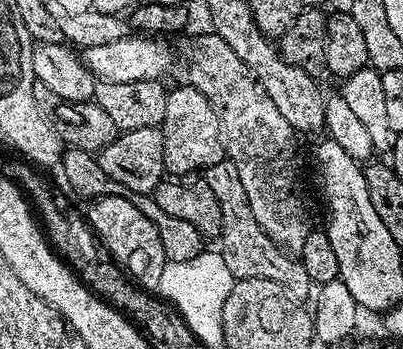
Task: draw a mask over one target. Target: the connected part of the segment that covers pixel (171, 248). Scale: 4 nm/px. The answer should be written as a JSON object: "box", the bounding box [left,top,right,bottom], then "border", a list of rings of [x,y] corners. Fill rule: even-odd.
{"box":[60,148,204,262],"border":[[[70,148],[63,153],[60,163],[60,171],[66,177],[66,182],[85,200],[93,200],[103,198],[104,196],[120,196],[124,200],[128,200],[128,204],[136,204],[136,208],[140,208],[140,212],[144,212],[144,216],[148,216],[148,220],[152,220],[152,224],[156,224],[156,232],[160,232],[160,240],[164,244],[164,252],[167,259],[172,262],[180,260],[192,260],[192,256],[196,256],[196,242],[204,242],[204,235],[196,228],[192,228],[192,224],[188,224],[186,220],[179,220],[176,216],[168,216],[168,212],[164,212],[164,208],[160,208],[160,204],[156,204],[153,196],[141,194],[140,192],[132,192],[128,188],[124,188],[124,184],[116,184],[116,180],[112,180],[112,176],[104,173],[104,168],[100,168],[97,157],[89,150],[80,150]]]}

